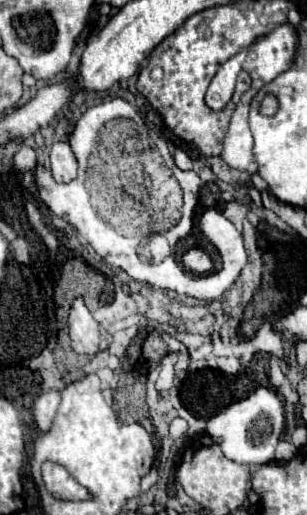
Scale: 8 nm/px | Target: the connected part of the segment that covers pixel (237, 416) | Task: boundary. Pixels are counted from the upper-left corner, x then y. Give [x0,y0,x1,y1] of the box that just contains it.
[207,388,285,466]

